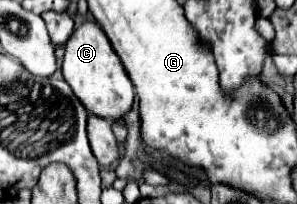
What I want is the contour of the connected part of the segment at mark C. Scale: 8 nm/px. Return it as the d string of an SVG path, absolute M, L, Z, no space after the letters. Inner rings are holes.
M85 19L67 39L63 57L63 77L71 85L73 93L81 99L85 109L93 115L117 119L123 117L123 113L129 111L133 105L133 83L129 81L129 75L125 75L121 59L117 57L117 53L113 53L109 37L105 37L105 31L93 19Z

